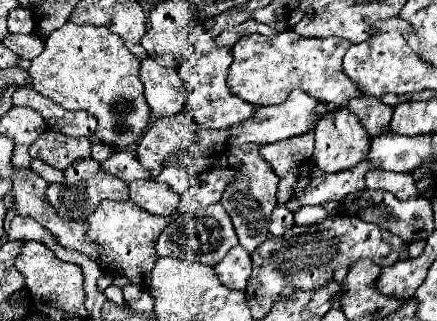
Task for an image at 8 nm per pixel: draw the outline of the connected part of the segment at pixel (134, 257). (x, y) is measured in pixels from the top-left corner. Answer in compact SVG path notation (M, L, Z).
M103 200L97 206L97 210L87 218L87 224L89 224L87 238L103 248L103 254L97 262L101 266L103 266L103 262L107 262L109 266L119 264L121 276L129 278L131 284L145 288L151 278L151 268L155 266L155 262L159 258L154 247L157 238L169 224L168 218L149 214L139 208L137 204L131 204L131 200L127 200L127 202Z

